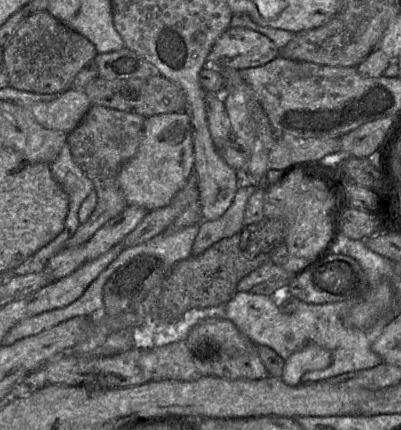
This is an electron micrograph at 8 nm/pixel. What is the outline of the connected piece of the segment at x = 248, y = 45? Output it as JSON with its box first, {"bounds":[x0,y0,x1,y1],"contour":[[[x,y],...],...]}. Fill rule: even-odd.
{"bounds":[207,26,280,70],"contour":[[[230,26],[214,43],[207,65],[241,70],[265,65],[279,54],[280,48],[262,34],[249,28]]]}

